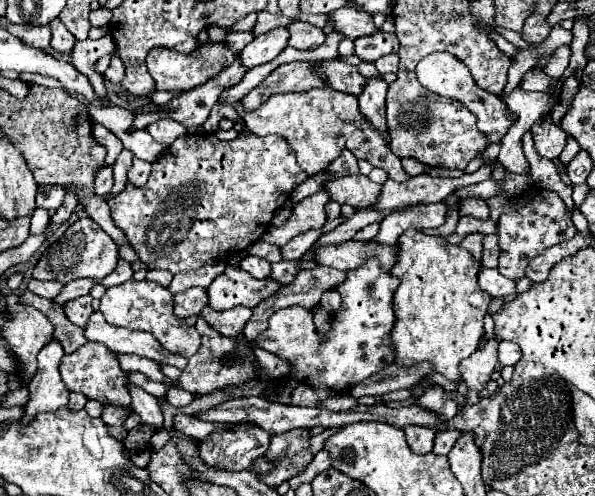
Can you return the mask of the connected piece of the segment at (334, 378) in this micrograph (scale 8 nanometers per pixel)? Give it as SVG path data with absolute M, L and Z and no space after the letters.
M367 258L359 268L349 270L347 280L339 286L339 294L343 298L341 308L331 318L331 328L325 334L323 344L313 324L313 314L309 310L301 306L291 306L275 312L269 318L269 328L257 336L257 344L293 364L293 372L280 379L277 392L270 401L285 405L319 407L321 401L349 392L355 384L393 364L393 294L399 284L401 282L395 276L381 270L377 258Z

